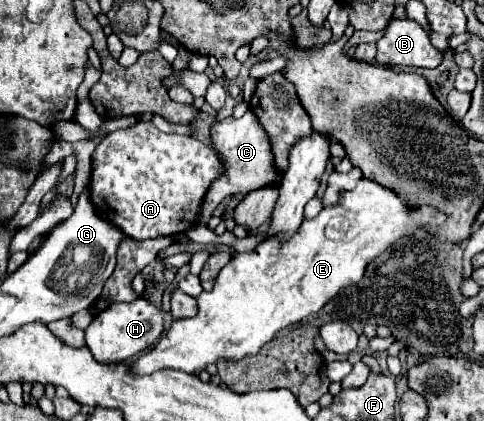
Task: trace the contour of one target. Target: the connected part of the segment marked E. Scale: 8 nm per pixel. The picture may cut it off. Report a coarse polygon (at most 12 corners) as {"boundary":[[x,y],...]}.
{"boundary":[[362,177],[236,253],[132,373],[252,357],[400,237],[440,227]]}

